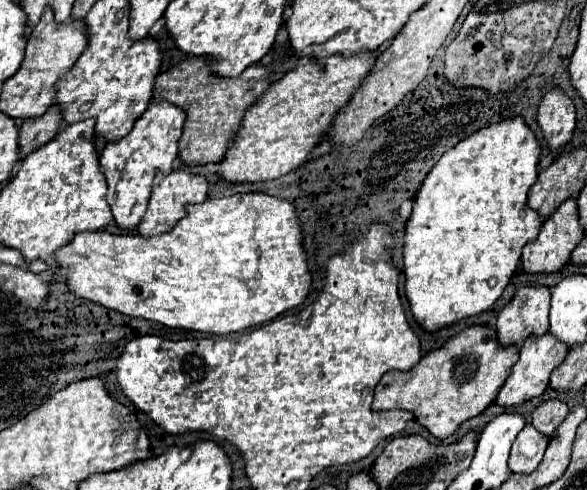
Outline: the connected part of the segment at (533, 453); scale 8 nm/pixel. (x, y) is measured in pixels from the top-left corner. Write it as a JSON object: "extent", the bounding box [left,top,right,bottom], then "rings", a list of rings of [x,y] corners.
{"extent":[508,424,548,474],"rings":[[[526,424],[512,444],[512,452],[508,458],[510,470],[520,474],[532,472],[536,464],[540,464],[546,446],[548,446],[548,440],[544,440],[544,436],[540,436],[540,432],[532,428],[532,424]]]}

